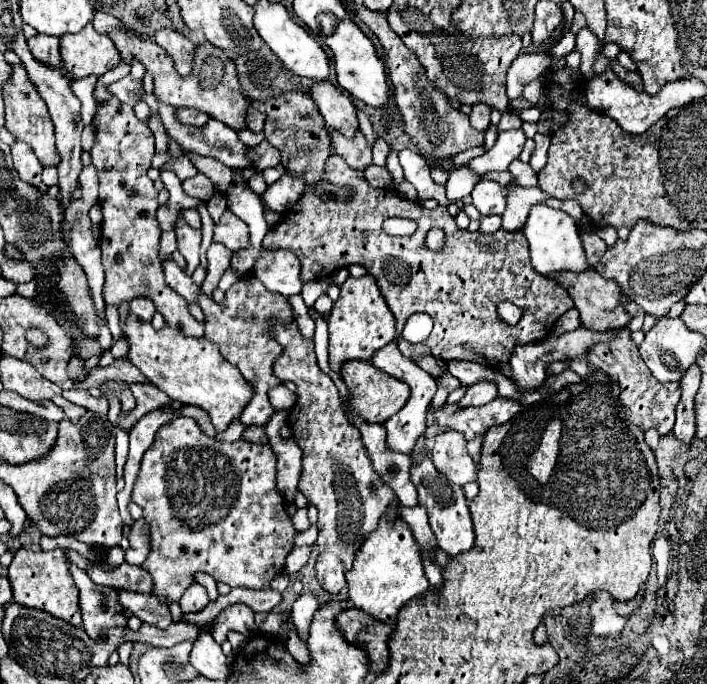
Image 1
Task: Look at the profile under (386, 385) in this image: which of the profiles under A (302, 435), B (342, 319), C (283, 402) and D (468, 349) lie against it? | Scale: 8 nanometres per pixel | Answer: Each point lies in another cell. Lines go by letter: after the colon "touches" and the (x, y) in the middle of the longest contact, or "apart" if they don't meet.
A: touches (343, 406)
B: touches (352, 360)
C: apart
D: apart

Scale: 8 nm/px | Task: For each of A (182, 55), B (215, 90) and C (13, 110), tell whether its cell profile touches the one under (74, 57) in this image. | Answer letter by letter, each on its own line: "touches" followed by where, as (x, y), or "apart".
A: apart
B: touches (115, 46)
C: apart

